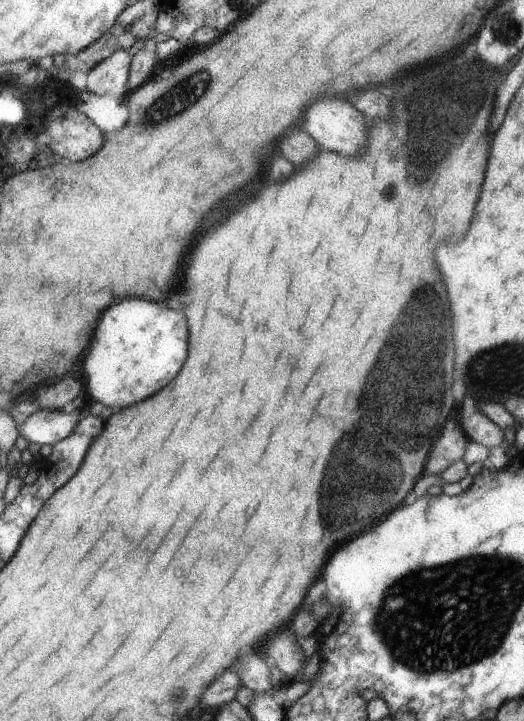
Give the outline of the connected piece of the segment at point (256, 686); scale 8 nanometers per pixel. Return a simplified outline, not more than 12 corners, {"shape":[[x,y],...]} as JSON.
{"shape":[[247,648],[232,669],[254,693],[272,694],[266,659]]}

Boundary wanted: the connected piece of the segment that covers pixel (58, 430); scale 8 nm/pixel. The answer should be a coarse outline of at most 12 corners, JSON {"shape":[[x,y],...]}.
{"shape":[[44,409],[19,436],[52,444],[74,432],[83,411]]}

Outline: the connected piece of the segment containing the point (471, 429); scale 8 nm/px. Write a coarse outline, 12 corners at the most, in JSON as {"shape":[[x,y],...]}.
{"shape":[[480,412],[462,418],[468,438],[491,449],[504,431]]}

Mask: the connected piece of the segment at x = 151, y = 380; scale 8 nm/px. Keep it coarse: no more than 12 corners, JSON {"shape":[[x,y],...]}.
{"shape":[[124,298],[84,362],[91,403],[154,396],[188,356],[164,302]]}

